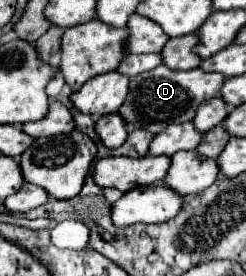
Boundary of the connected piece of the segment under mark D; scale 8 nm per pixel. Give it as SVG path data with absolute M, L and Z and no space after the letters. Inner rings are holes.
M163 64L163 66L157 66L155 70L149 70L145 74L131 78L129 96L119 108L119 114L127 120L127 126L131 130L145 126L153 134L159 134L161 130L167 130L171 124L189 122L201 102L221 94L223 84L225 84L223 74L205 72L199 68L181 72L181 70L171 70Z

